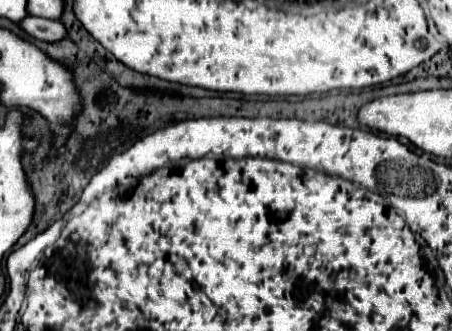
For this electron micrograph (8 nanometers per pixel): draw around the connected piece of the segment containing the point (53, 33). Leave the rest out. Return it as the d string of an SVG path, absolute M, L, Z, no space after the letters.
M25 17L19 21L19 27L39 39L39 41L59 41L65 37L65 27L61 21L55 19L41 19L41 17Z

